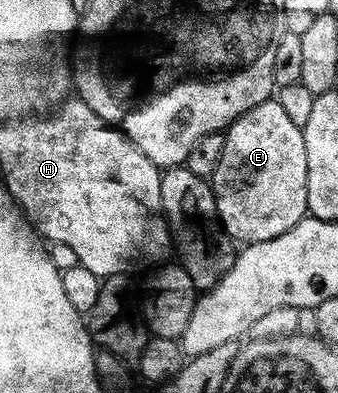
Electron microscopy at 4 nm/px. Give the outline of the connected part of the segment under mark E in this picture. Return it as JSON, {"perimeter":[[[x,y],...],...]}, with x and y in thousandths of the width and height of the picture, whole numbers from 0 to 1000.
{"perimeter":[[[799,247],[787,260],[751,267],[751,277],[740,277],[728,288],[716,288],[716,298],[704,298],[660,336],[663,366],[657,369],[657,402],[645,410],[645,420],[633,430],[633,440],[621,450],[627,468],[627,489],[639,504],[639,555],[648,575],[686,608],[701,608],[701,621],[731,623],[737,618],[760,618],[763,613],[799,613],[811,603],[822,603],[834,593],[846,593],[846,583],[867,578],[879,562],[911,547],[911,494],[905,491],[905,369],[899,366],[899,338],[891,323],[870,318],[870,308],[858,308],[858,295],[834,280],[834,267],[820,262],[814,249]]]}

